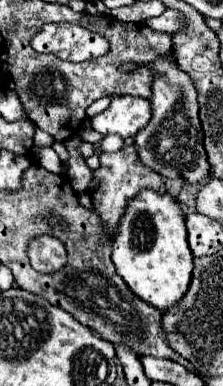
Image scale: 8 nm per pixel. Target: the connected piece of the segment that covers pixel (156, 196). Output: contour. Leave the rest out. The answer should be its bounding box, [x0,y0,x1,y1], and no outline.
[113,190,193,312]

